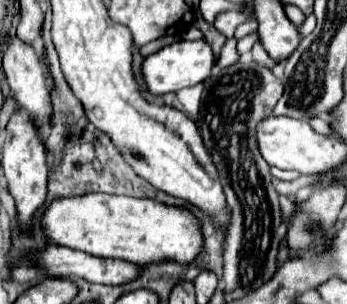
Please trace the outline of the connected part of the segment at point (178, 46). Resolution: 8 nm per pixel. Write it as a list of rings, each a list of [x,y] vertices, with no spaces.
[[[199,39],[199,41],[177,41],[167,47],[163,47],[157,53],[151,53],[141,63],[141,75],[145,81],[145,87],[151,95],[163,95],[163,93],[175,93],[185,87],[193,87],[201,81],[205,81],[215,65],[211,47]]]

